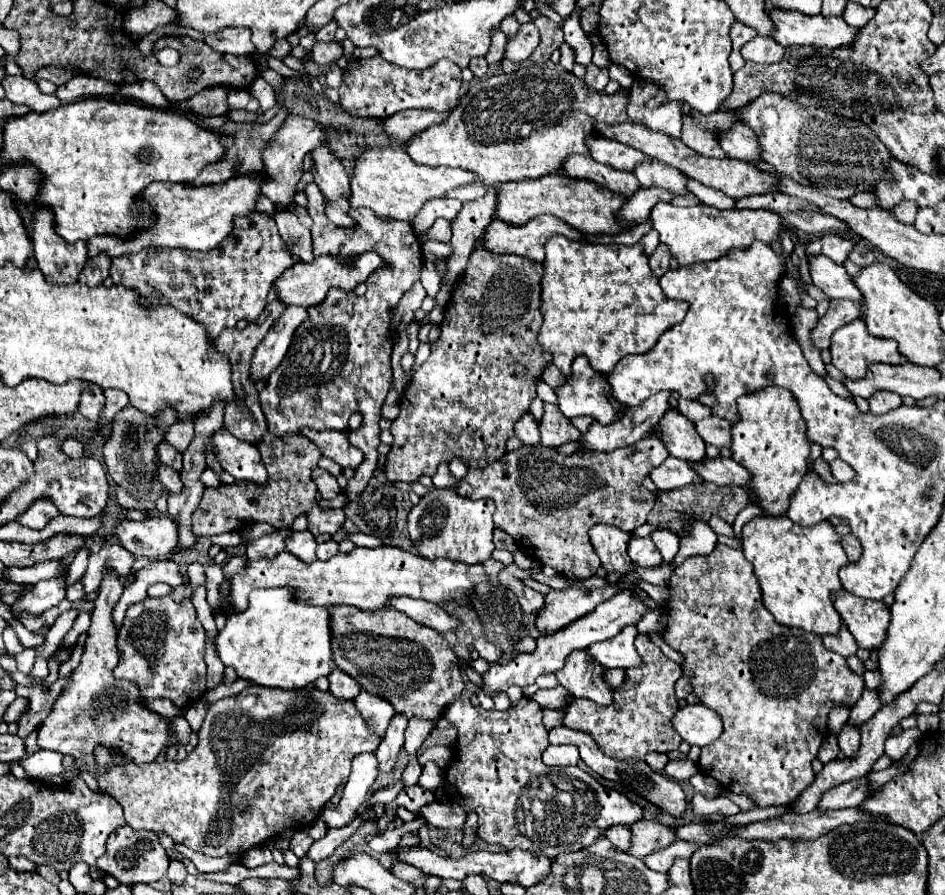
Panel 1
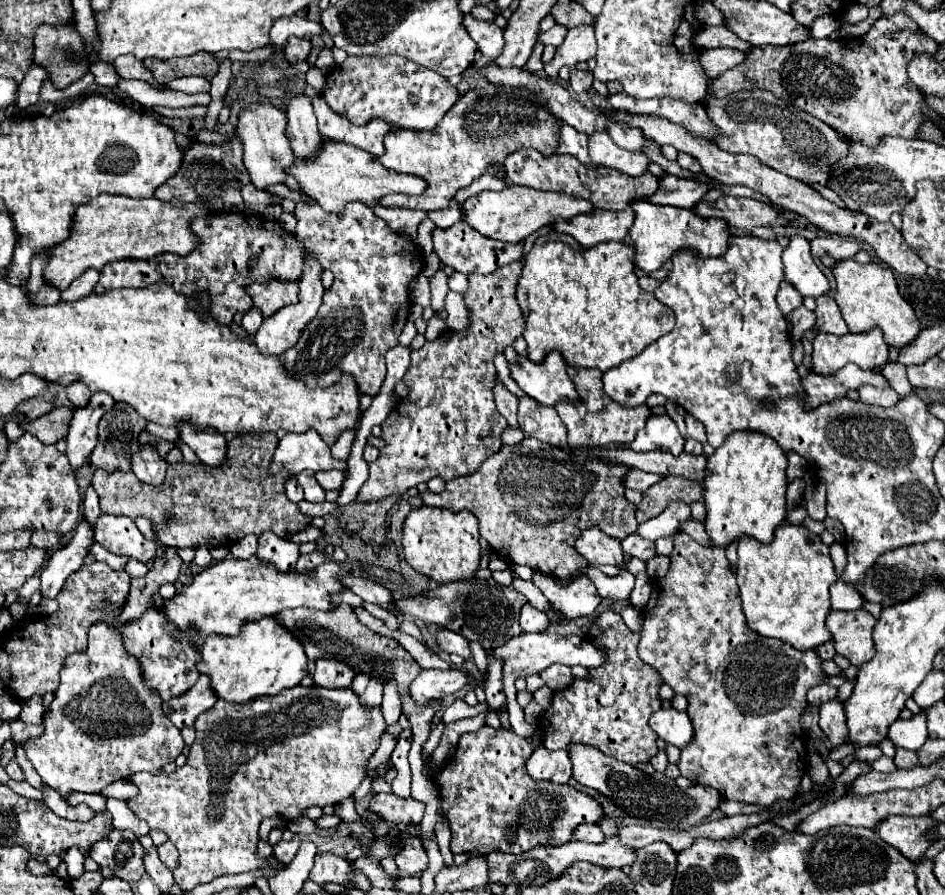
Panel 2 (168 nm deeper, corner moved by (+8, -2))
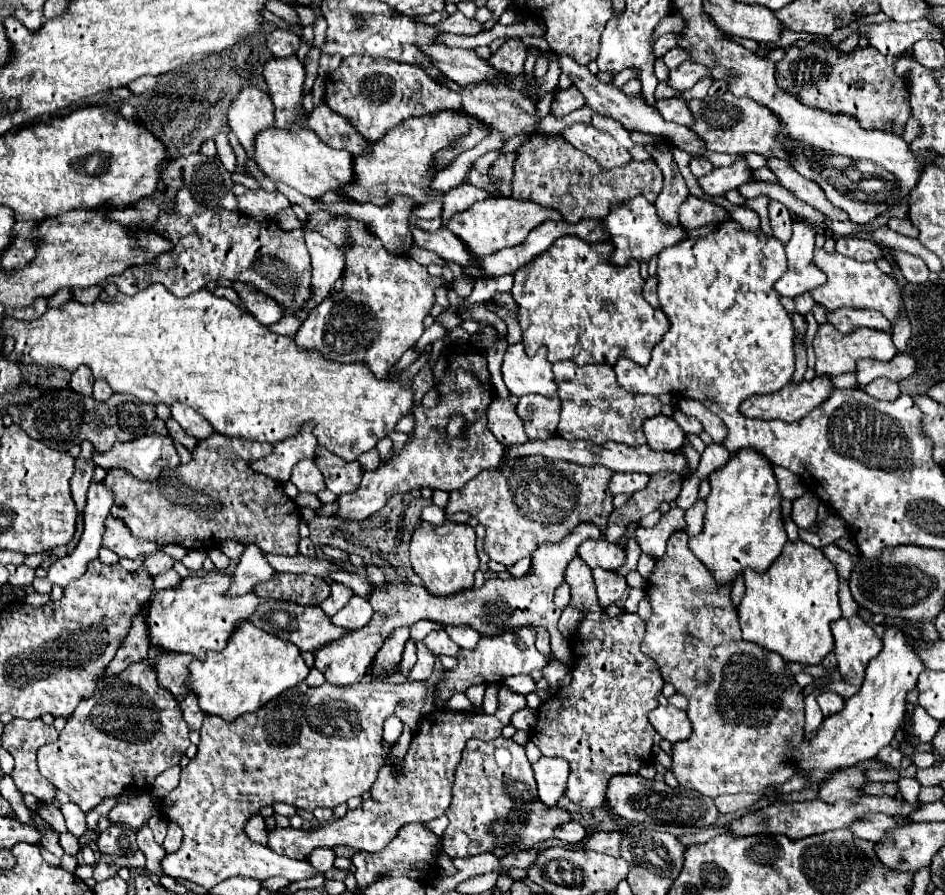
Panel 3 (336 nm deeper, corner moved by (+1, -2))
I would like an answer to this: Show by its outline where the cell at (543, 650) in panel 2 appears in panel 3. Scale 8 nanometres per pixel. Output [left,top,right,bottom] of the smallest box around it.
[437,627,553,707]

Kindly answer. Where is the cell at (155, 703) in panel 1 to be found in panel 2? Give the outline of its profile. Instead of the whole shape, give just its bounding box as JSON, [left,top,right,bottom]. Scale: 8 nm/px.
[162,675,218,727]

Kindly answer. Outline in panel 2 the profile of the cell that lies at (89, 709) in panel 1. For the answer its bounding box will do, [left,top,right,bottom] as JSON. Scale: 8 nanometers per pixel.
[24,623,184,799]

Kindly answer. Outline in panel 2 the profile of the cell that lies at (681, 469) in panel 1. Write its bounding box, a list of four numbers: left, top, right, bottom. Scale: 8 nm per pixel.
[624,469,662,491]

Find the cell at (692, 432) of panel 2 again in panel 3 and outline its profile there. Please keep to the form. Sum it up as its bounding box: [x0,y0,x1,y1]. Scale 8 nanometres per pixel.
[673,409,703,435]

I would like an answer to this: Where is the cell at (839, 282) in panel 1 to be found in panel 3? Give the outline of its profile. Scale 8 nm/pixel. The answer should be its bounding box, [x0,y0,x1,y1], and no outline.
[775,221,827,297]

